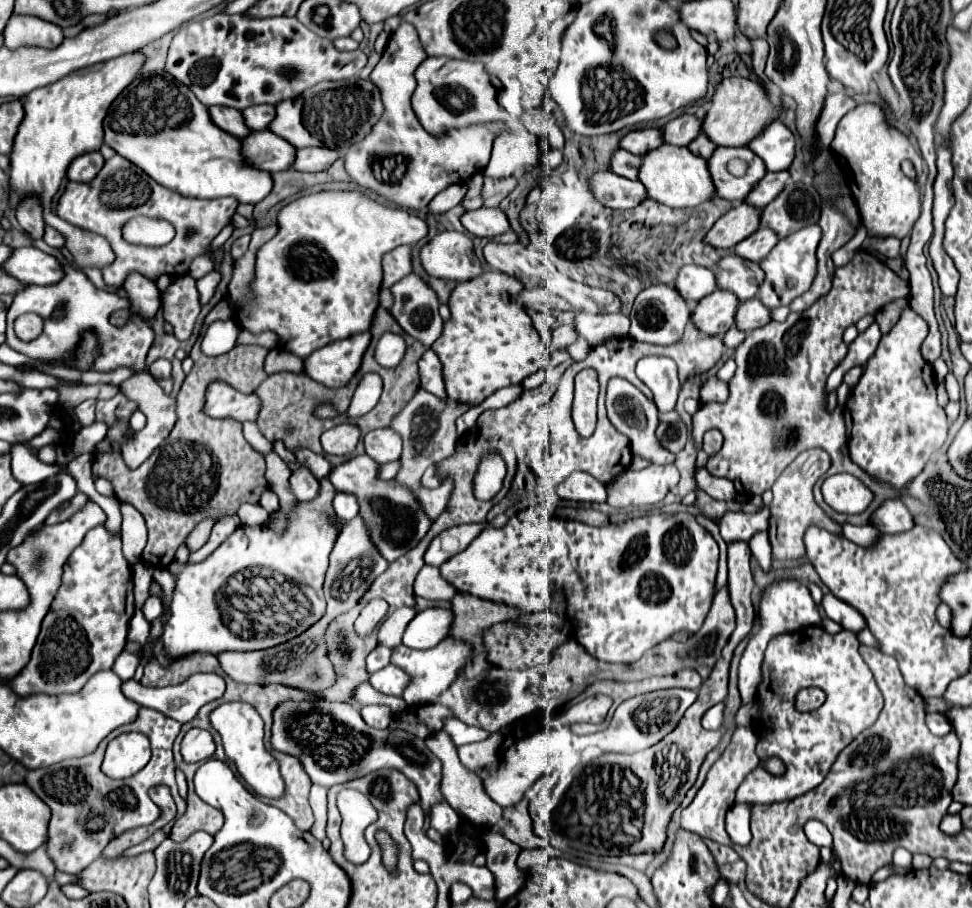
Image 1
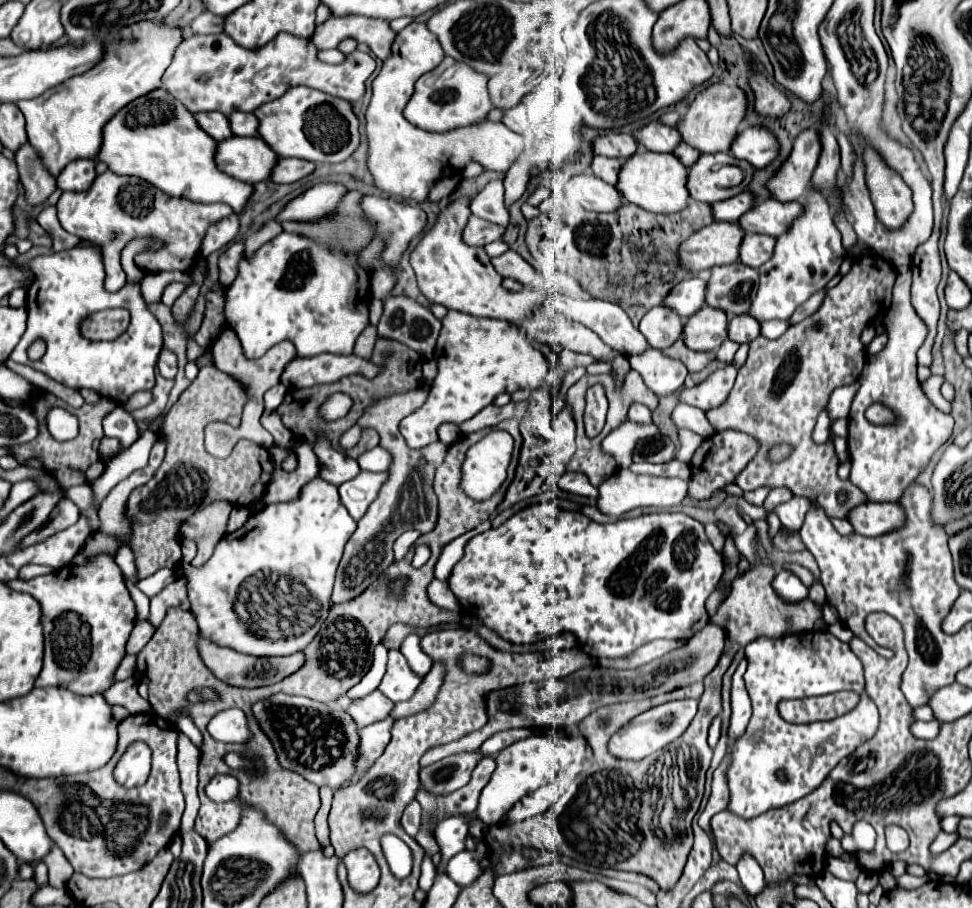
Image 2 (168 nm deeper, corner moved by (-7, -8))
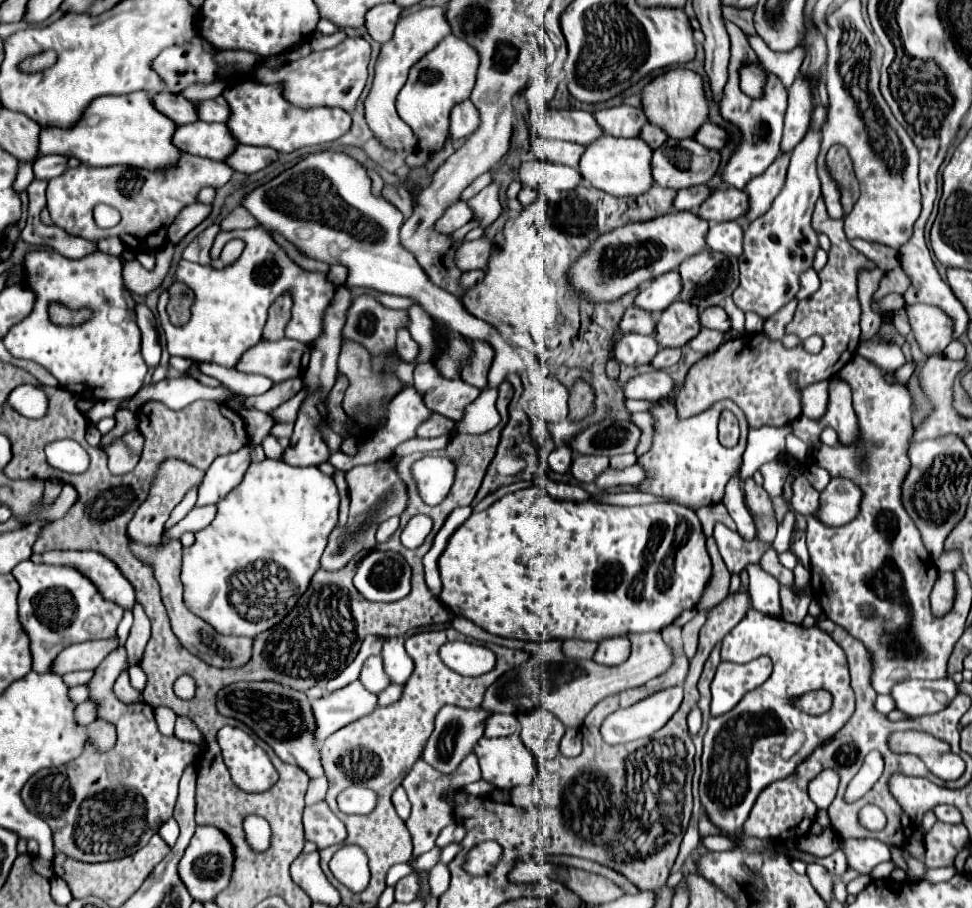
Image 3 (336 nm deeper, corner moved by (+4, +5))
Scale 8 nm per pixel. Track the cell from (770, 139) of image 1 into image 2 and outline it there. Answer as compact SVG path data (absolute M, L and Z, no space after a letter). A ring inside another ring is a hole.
M752 126L740 130L732 144L732 152L736 158L748 160L754 168L766 168L778 158L780 144L768 126Z

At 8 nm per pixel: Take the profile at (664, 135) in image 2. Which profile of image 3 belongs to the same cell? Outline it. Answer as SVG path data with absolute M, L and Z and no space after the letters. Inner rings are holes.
M617 105L607 107L593 113L597 125L603 129L603 133L613 137L637 137L641 127L647 123L643 111L639 107L629 105Z

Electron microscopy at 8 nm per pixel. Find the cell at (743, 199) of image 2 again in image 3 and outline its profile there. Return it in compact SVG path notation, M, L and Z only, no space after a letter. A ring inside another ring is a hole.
M697 185L697 187L687 187L679 189L673 201L673 209L677 211L695 211L707 197L711 189L707 185Z

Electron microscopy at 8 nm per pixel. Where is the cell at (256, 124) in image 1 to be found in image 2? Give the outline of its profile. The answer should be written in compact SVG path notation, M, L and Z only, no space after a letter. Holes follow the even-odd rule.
M234 112L234 114L230 114L230 126L236 136L258 136L260 122L254 114Z

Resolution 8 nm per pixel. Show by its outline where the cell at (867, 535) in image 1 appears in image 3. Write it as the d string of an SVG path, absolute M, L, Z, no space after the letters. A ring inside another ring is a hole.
M803 475L795 477L795 481L791 483L791 491L793 491L791 505L795 511L799 511L803 515L813 515L817 511L819 493L809 485L809 481Z

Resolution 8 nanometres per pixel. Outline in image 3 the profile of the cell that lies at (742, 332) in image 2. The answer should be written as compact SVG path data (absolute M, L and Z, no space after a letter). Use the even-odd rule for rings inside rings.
M711 307L711 309L703 309L699 313L699 323L701 327L707 327L707 329L717 329L721 333L727 333L729 327L731 327L731 321L725 313L723 307Z

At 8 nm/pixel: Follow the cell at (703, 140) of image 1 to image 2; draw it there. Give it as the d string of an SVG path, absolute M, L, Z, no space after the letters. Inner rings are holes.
M682 142L676 150L674 150L674 156L678 156L678 160L684 164L684 166L694 166L694 162L700 158L700 150L694 150L690 144Z

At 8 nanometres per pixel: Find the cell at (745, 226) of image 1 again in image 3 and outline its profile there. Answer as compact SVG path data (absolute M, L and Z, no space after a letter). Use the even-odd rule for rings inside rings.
M671 211L651 221L623 225L599 235L565 271L567 283L575 291L575 301L613 303L623 295L641 289L645 283L677 269L687 257L705 249L709 223L691 211Z

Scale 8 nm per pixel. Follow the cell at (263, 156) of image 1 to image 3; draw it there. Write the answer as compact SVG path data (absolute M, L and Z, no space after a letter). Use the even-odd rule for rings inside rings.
M195 121L191 125L179 125L175 129L173 145L183 153L223 161L233 153L237 141L231 137L225 123Z

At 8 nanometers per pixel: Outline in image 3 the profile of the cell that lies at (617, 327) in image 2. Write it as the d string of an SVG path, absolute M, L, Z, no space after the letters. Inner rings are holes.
M623 335L621 341L617 343L615 355L621 363L631 365L631 367L641 367L641 365L649 365L655 357L655 353L659 353L659 343L653 337L647 335Z

